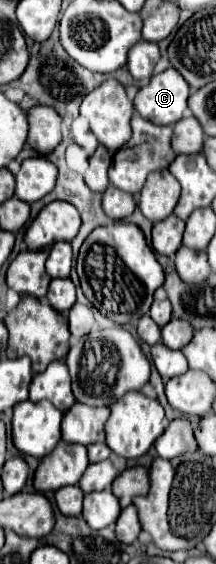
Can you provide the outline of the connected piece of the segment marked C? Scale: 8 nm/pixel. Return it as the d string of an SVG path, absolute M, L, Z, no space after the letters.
M169 67L167 71L153 75L135 97L135 109L143 119L157 125L173 125L183 117L187 109L189 85L181 75Z

